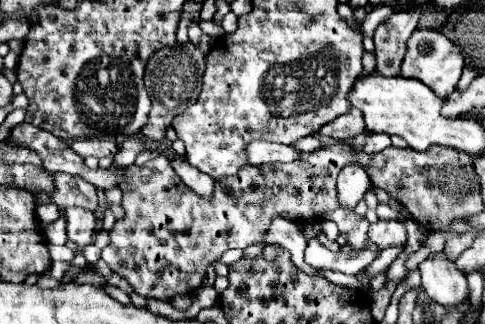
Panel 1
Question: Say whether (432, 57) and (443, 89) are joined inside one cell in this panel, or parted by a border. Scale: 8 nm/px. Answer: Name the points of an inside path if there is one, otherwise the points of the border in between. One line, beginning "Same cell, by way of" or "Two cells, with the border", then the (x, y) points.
Same cell, by way of (445, 84)

